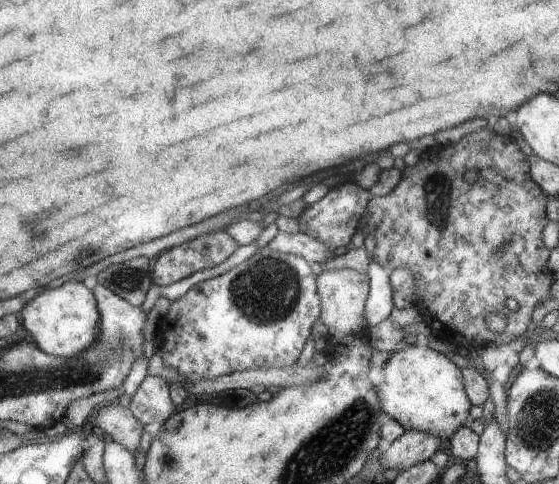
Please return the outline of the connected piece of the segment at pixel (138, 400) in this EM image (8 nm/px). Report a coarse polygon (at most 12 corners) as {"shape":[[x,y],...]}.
{"shape":[[148,375],[124,400],[143,425],[175,413],[168,380]]}

